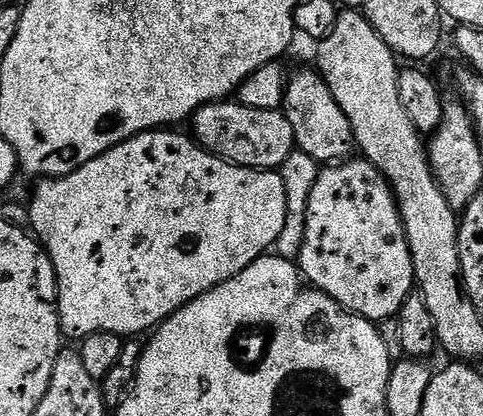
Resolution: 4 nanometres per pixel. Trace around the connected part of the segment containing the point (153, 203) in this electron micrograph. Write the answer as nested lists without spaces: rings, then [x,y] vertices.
[[[178,130],[141,132],[139,136],[128,138],[112,146],[104,154],[92,158],[92,162],[80,166],[72,174],[46,178],[39,183],[42,185],[35,190],[34,201],[29,201],[28,204],[30,228],[38,243],[49,254],[58,279],[58,322],[62,325],[63,337],[70,339],[71,336],[74,342],[81,342],[84,337],[97,332],[116,334],[123,338],[141,337],[141,332],[146,334],[157,328],[173,312],[200,298],[200,294],[228,282],[228,278],[252,266],[252,262],[267,255],[280,238],[280,230],[284,230],[286,217],[286,195],[281,175],[274,170],[242,168],[229,160],[222,160],[206,151],[189,135],[186,136],[181,136]]]

